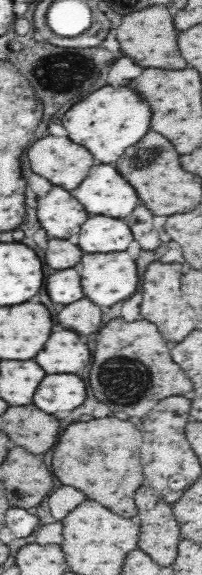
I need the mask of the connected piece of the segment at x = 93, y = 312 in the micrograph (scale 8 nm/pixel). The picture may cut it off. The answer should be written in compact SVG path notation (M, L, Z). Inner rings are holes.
M81 298L73 304L67 304L59 314L57 322L77 334L93 334L101 328L101 308L97 308L91 300Z

